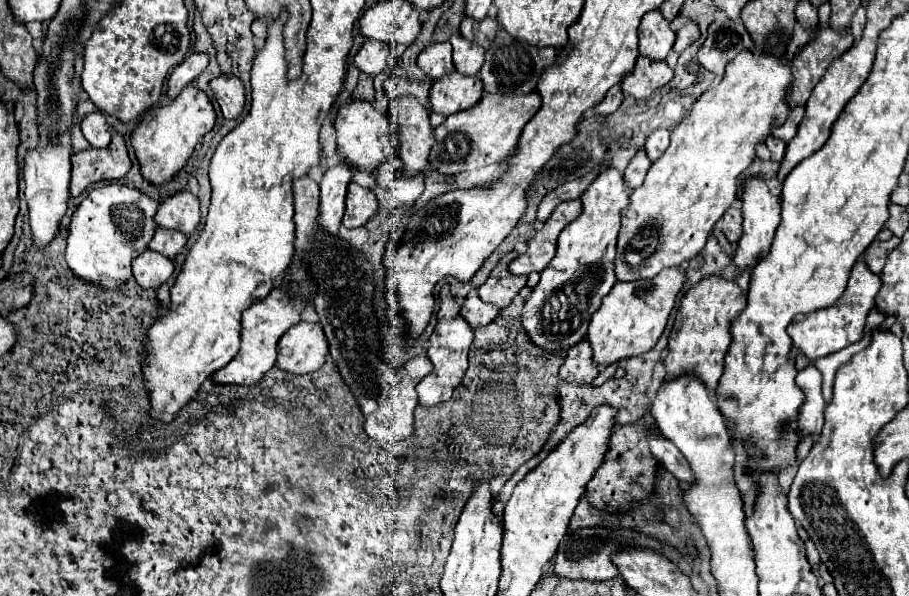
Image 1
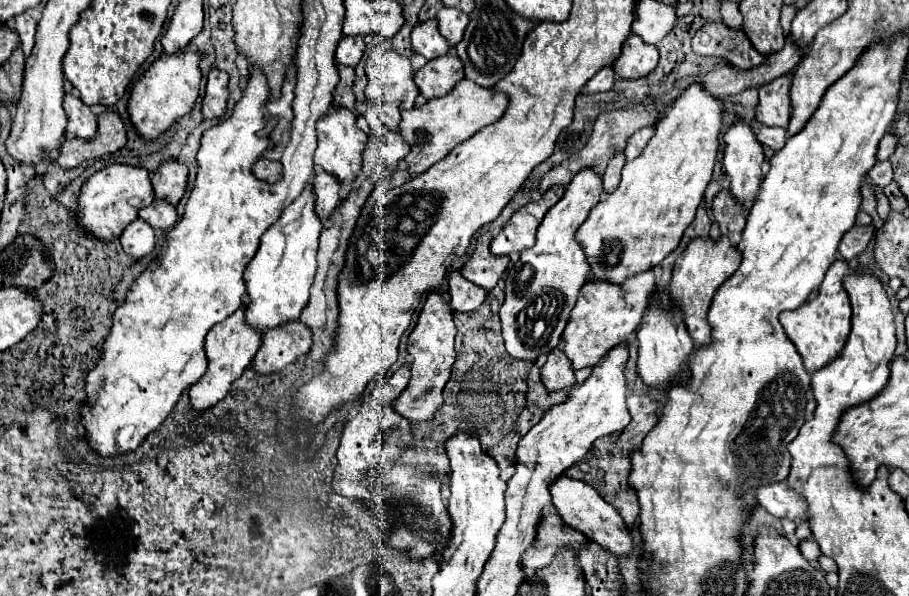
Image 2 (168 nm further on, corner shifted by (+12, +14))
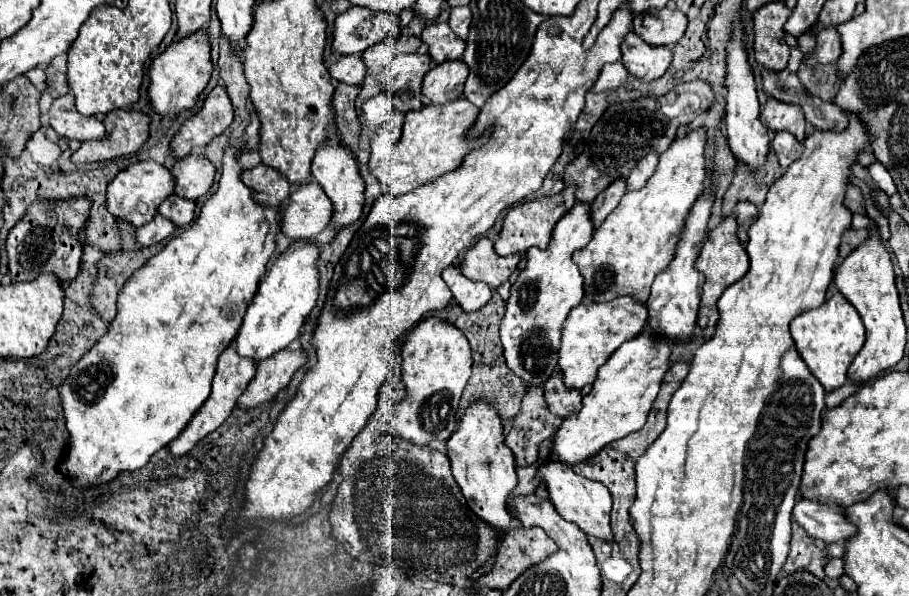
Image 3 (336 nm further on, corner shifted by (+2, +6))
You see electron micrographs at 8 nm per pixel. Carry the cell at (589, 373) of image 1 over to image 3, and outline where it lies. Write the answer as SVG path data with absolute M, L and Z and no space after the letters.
M554 373L542 387L550 413L558 415L560 419L566 419L570 417L570 413L578 411L578 405L582 403L582 395L576 389L566 389L560 373Z

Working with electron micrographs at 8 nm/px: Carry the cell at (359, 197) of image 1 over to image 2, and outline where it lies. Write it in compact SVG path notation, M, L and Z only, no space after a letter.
M324 169L314 171L314 193L316 193L316 213L318 217L326 219L332 215L332 211L340 205L340 183L330 173L324 173Z

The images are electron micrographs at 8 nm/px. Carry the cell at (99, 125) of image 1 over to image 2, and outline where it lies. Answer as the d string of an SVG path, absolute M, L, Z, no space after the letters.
M66 93L64 109L68 115L68 127L66 127L68 133L76 137L94 137L98 129L98 121L92 107L84 105L84 101L80 101L76 95Z

